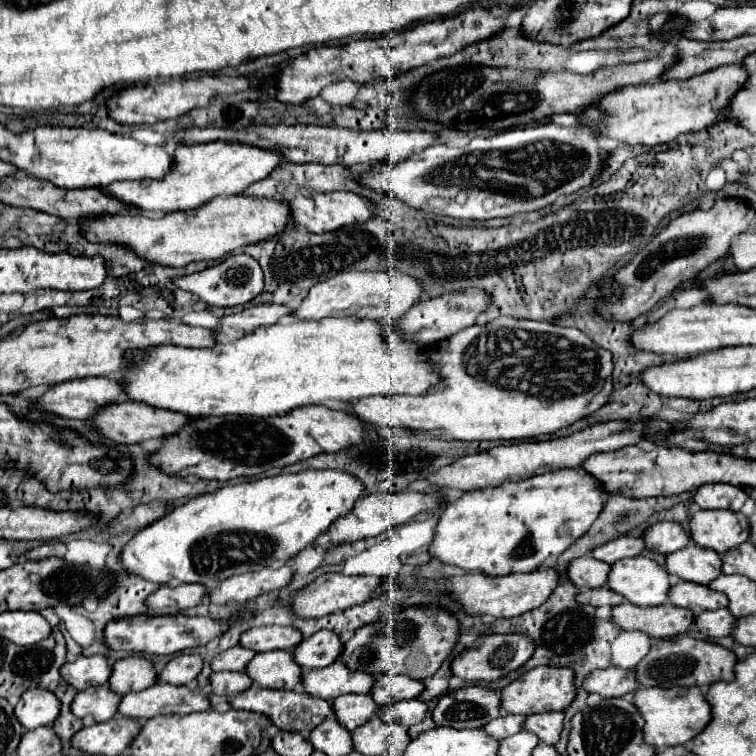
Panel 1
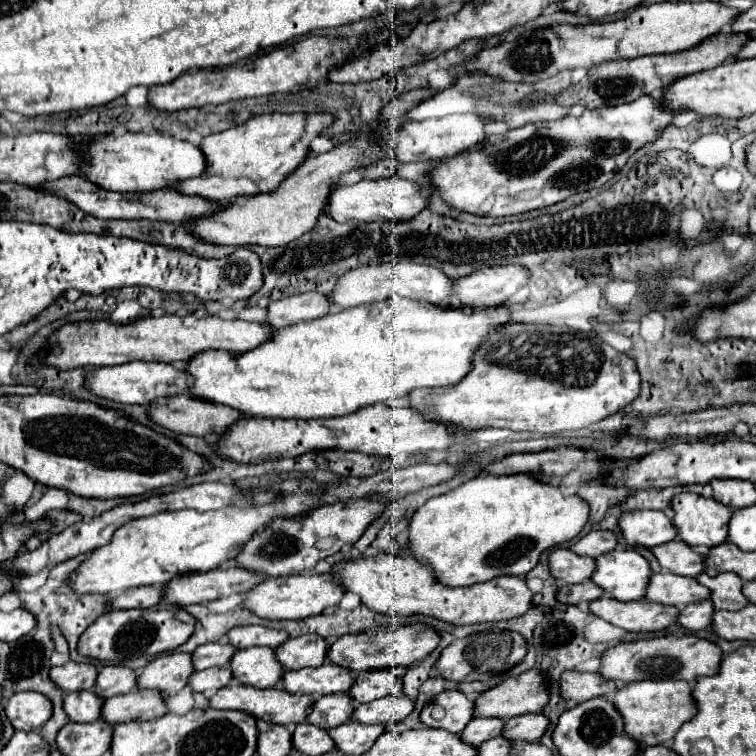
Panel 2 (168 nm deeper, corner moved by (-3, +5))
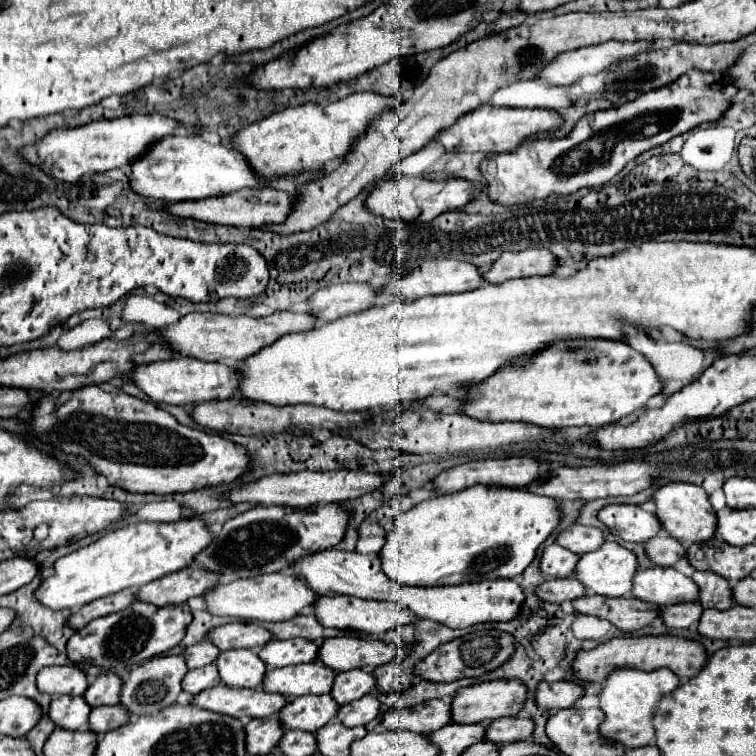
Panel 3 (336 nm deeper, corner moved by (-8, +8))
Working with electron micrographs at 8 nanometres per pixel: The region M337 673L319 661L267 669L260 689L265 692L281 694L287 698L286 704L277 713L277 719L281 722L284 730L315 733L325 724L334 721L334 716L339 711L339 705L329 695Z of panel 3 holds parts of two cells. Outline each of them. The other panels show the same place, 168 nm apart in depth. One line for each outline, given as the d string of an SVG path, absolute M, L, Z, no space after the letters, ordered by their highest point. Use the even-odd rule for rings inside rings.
M319 661L267 669L260 689L281 694L287 700L303 695L329 694L337 673Z
M329 694L303 695L287 700L277 713L284 730L312 732L334 721L339 705Z

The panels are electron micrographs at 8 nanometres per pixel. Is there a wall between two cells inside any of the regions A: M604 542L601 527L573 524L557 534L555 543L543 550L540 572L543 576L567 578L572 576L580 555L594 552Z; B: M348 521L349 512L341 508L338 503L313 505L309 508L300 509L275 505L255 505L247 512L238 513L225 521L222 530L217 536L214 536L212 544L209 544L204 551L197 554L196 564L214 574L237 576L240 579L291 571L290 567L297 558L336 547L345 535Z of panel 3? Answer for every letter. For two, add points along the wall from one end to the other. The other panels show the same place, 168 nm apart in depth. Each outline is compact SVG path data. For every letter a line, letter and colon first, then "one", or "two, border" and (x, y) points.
A: two, border (555, 543), (567, 549), (579, 555)
B: one

